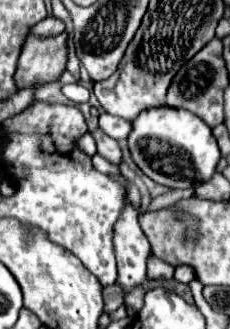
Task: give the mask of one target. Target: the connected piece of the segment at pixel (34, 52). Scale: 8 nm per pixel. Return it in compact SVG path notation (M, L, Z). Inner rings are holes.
M28 30L16 70L18 88L32 88L36 84L42 86L48 82L56 82L66 70L66 60L68 60L66 42L68 42L68 32L42 38L34 36L32 30Z

